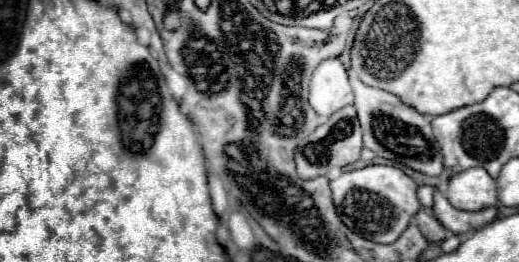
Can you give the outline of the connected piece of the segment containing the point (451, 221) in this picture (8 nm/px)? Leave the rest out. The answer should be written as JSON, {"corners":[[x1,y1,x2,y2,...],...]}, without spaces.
{"corners":[[435,191,433,211,435,211,437,219,443,223,443,227,455,235,467,235,467,233,479,231,481,227,485,227,497,219,497,207,487,207,487,209,481,209,475,213,459,211,441,195,441,191]]}

